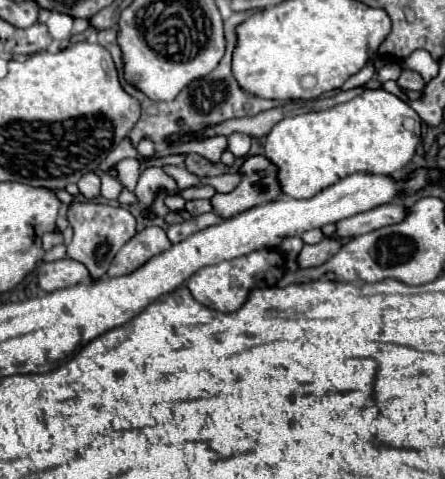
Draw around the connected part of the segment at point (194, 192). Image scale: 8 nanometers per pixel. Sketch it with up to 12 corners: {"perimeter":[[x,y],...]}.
{"perimeter":[[190,186],[178,190],[184,200],[210,198],[216,190],[212,186]]}

